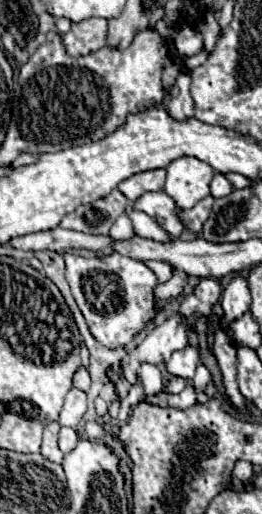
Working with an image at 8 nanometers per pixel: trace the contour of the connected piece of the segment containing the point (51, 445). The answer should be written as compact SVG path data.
M50 423L44 431L44 443L42 443L42 449L40 453L56 463L60 463L64 459L64 453L58 449L58 431L60 431L60 425L58 423Z

